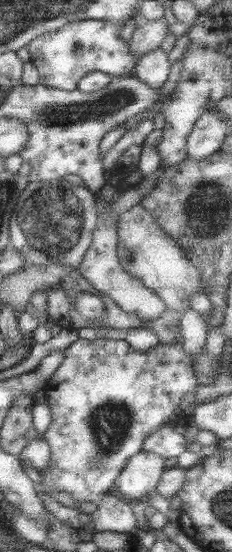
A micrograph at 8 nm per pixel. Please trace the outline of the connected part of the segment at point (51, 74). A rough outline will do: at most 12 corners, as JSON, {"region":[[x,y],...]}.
{"region":[[79,20],[27,42],[39,85],[131,75],[122,26]]}

